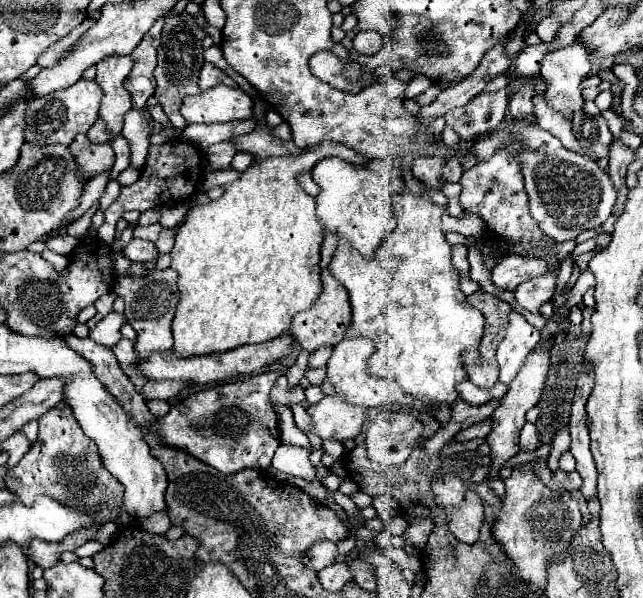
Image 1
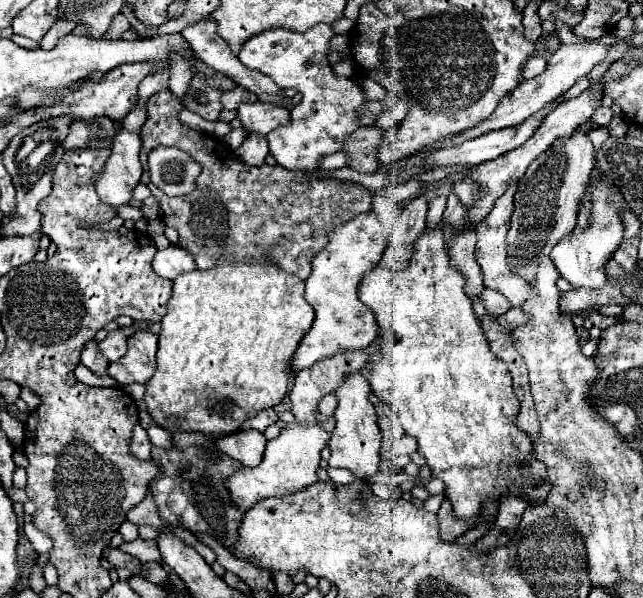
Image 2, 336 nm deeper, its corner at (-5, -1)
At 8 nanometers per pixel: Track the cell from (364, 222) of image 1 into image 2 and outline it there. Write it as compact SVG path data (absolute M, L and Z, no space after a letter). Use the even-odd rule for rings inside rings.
M374 210L358 214L352 220L342 222L340 226L334 226L328 232L328 244L312 260L312 272L306 280L306 300L314 308L316 320L308 334L300 340L290 360L292 372L310 368L318 360L324 360L326 356L334 356L344 350L366 348L376 340L378 324L370 308L366 308L366 304L360 302L358 284L362 276L370 268L374 268L382 258L384 252L382 234L384 234L382 224Z

